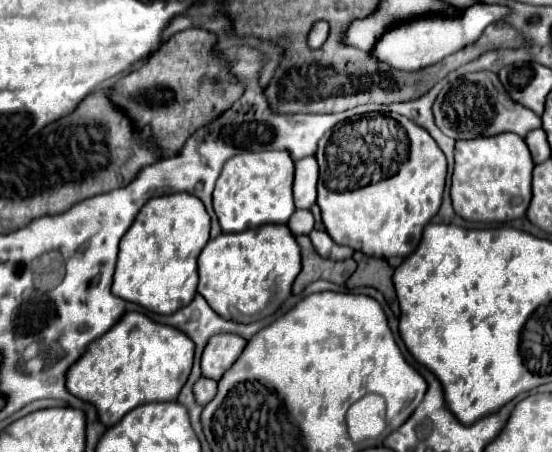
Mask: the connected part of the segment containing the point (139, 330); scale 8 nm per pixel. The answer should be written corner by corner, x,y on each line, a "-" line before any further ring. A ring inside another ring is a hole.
127,312
107,334
89,344
87,352
69,368
67,390
99,410
105,426
115,426
135,406
177,400
195,358
195,344
173,326
157,324
141,312

